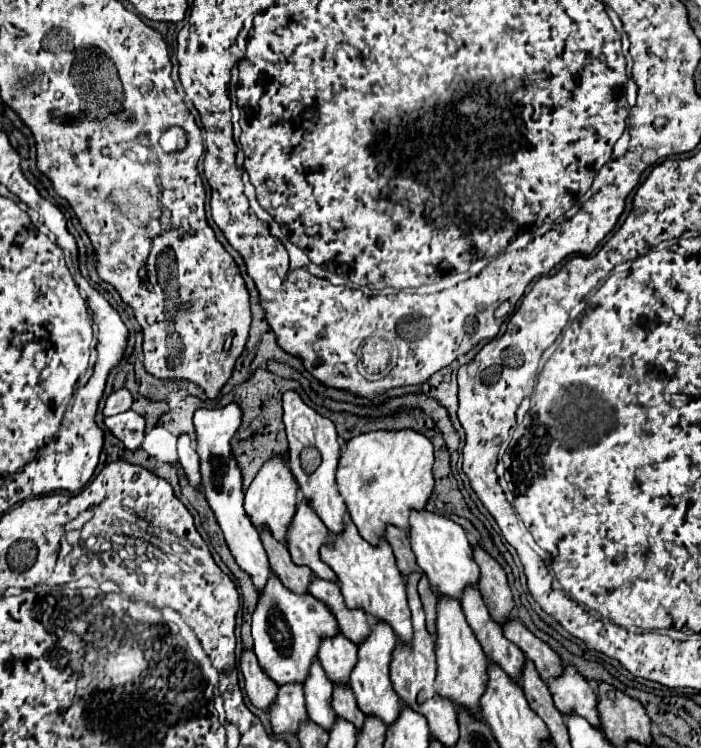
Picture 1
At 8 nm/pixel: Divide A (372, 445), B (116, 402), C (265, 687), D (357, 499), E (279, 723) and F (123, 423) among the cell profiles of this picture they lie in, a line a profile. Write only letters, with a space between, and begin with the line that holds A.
A D
B
C
E
F

